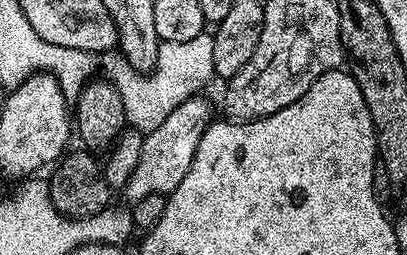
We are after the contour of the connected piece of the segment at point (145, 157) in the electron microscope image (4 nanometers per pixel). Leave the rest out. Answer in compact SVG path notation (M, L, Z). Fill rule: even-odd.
M196 95L185 99L181 107L175 108L167 116L165 123L161 123L161 127L146 134L141 147L141 159L137 159L137 168L133 171L133 175L129 175L125 190L128 202L134 203L145 199L147 195L158 193L170 195L177 187L177 183L185 179L189 163L193 163L193 155L197 155L197 143L201 143L201 135L211 126L212 120L210 103L203 95Z

